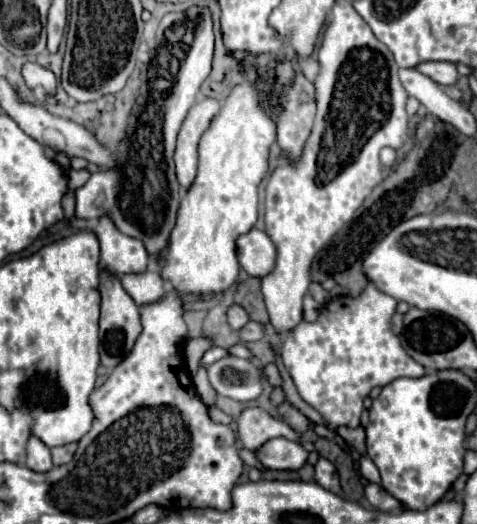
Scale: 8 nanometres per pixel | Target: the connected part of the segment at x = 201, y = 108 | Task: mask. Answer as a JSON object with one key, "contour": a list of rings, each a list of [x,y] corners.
{"contour":[[[200,99],[192,109],[188,111],[180,133],[178,143],[174,151],[174,163],[176,163],[176,179],[180,181],[180,189],[188,191],[192,181],[196,179],[198,169],[198,143],[204,135],[204,129],[212,123],[212,117],[220,113],[220,103],[216,99]]]}

